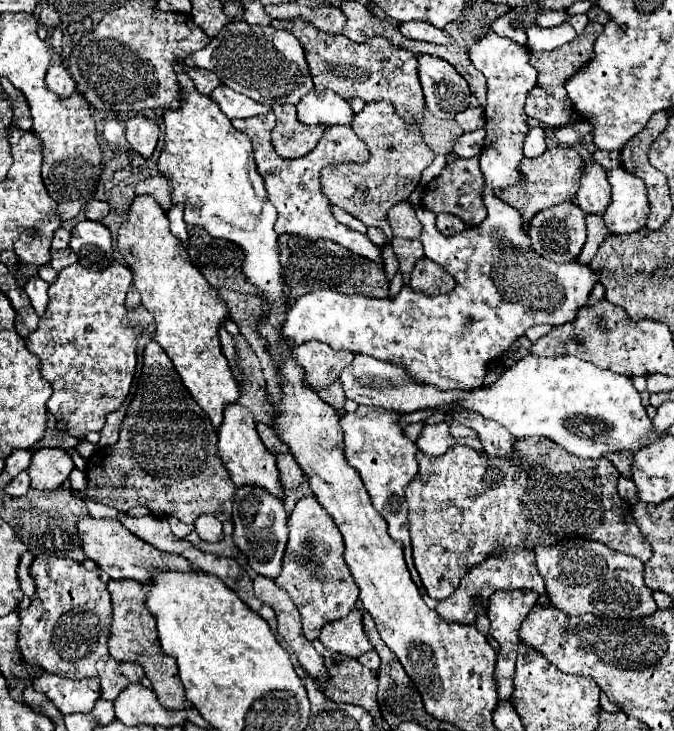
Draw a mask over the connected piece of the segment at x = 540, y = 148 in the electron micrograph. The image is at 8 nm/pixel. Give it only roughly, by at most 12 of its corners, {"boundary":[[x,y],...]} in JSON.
{"boundary":[[542,126],[528,130],[524,156],[538,158],[546,152]]}

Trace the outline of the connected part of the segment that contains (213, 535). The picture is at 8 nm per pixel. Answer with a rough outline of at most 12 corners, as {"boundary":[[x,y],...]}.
{"boundary":[[200,516],[194,530],[206,542],[220,542],[222,522]]}

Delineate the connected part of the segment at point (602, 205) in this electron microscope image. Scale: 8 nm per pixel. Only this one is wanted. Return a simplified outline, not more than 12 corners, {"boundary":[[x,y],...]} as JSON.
{"boundary":[[584,162],[576,196],[582,212],[604,214],[610,198],[606,170]]}

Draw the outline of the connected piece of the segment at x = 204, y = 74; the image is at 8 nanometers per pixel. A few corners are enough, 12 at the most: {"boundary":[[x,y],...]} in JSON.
{"boundary":[[186,68],[200,92],[212,92],[220,84],[210,70]]}

